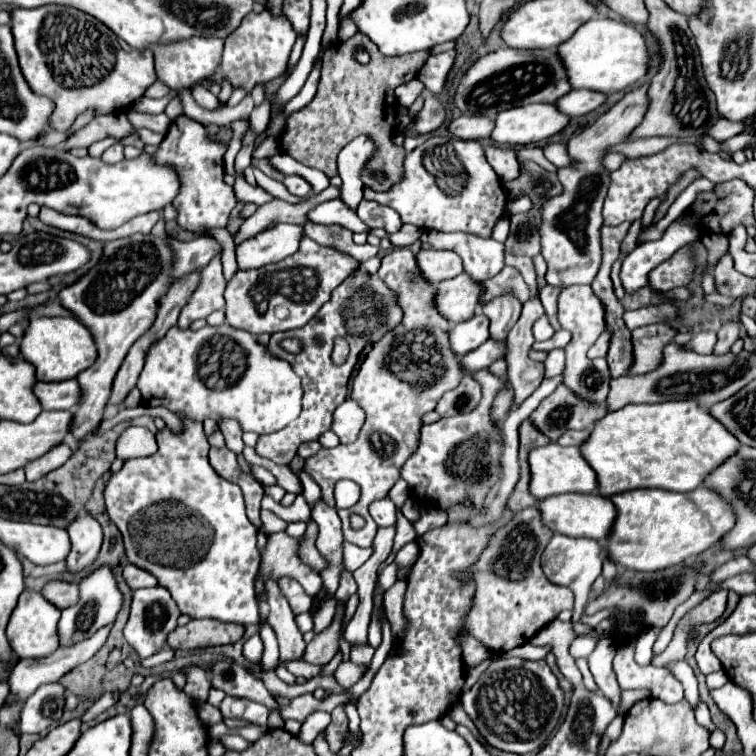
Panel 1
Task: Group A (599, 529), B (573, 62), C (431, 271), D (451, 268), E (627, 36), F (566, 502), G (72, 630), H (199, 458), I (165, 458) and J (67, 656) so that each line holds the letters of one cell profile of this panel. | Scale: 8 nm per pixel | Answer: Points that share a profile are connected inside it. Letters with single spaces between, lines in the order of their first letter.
A F
B E
C D
G
H I
J

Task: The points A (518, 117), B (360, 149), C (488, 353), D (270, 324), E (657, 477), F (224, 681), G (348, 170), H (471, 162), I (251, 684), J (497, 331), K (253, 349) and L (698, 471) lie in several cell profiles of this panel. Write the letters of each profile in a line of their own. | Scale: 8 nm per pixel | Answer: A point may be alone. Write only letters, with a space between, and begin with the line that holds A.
A
B G
C
D
E L
F I
H
J
K

